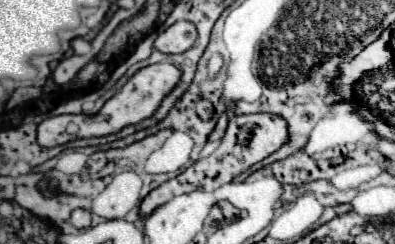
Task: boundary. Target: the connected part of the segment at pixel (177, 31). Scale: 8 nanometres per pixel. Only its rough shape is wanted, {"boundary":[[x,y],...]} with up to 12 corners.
{"boundary":[[192,22],[166,28],[154,48],[180,54],[194,46],[198,34]]}

